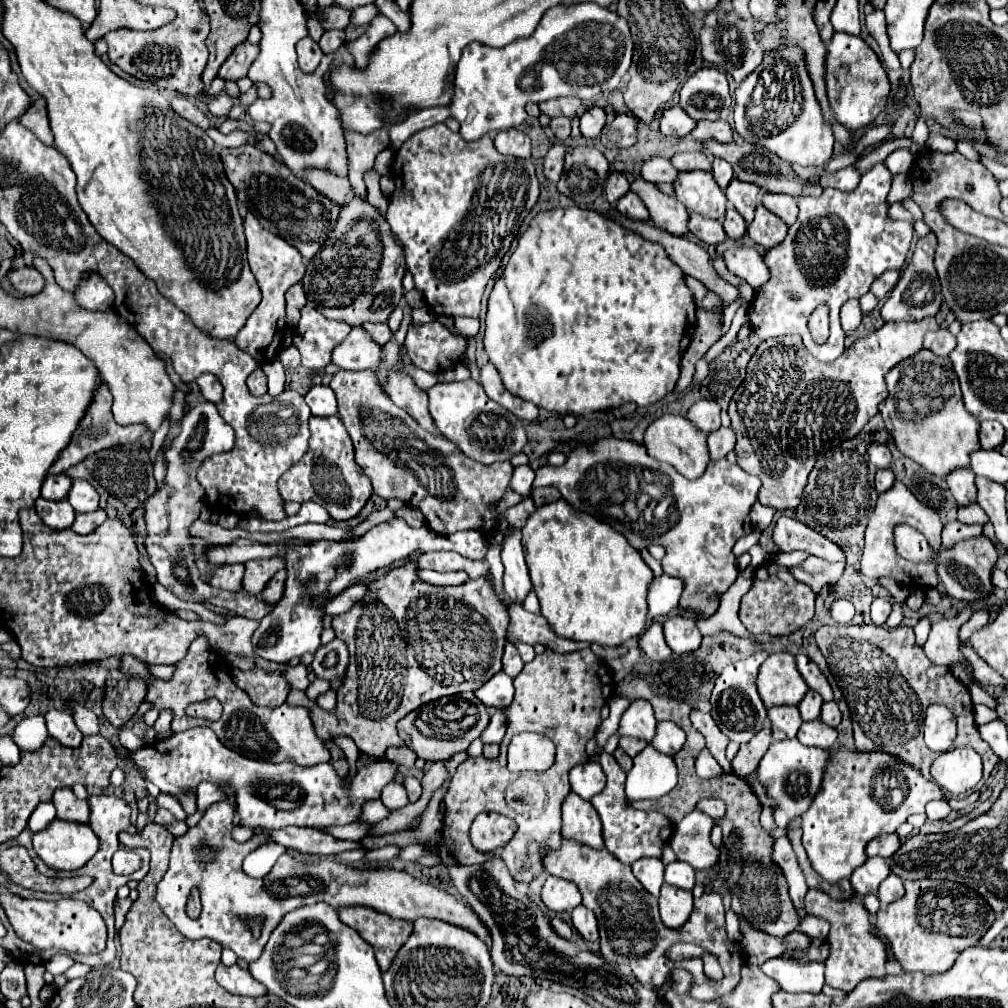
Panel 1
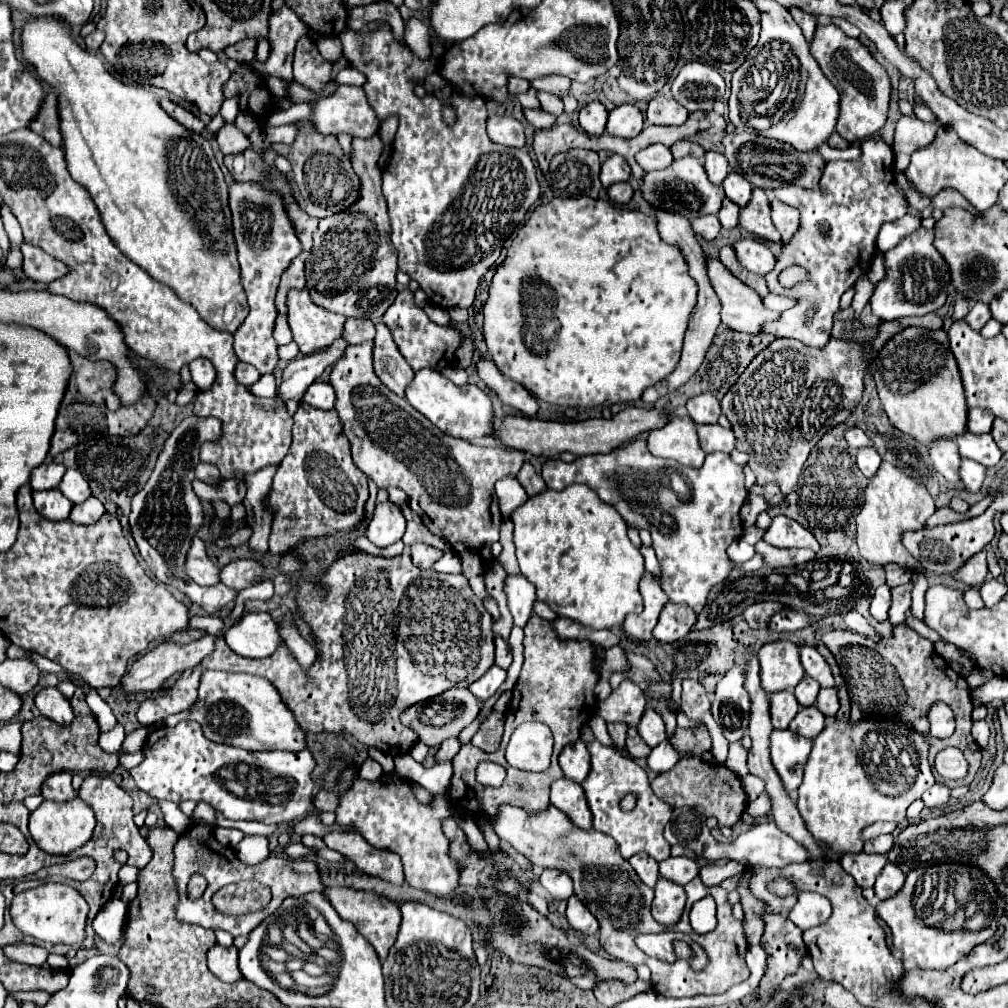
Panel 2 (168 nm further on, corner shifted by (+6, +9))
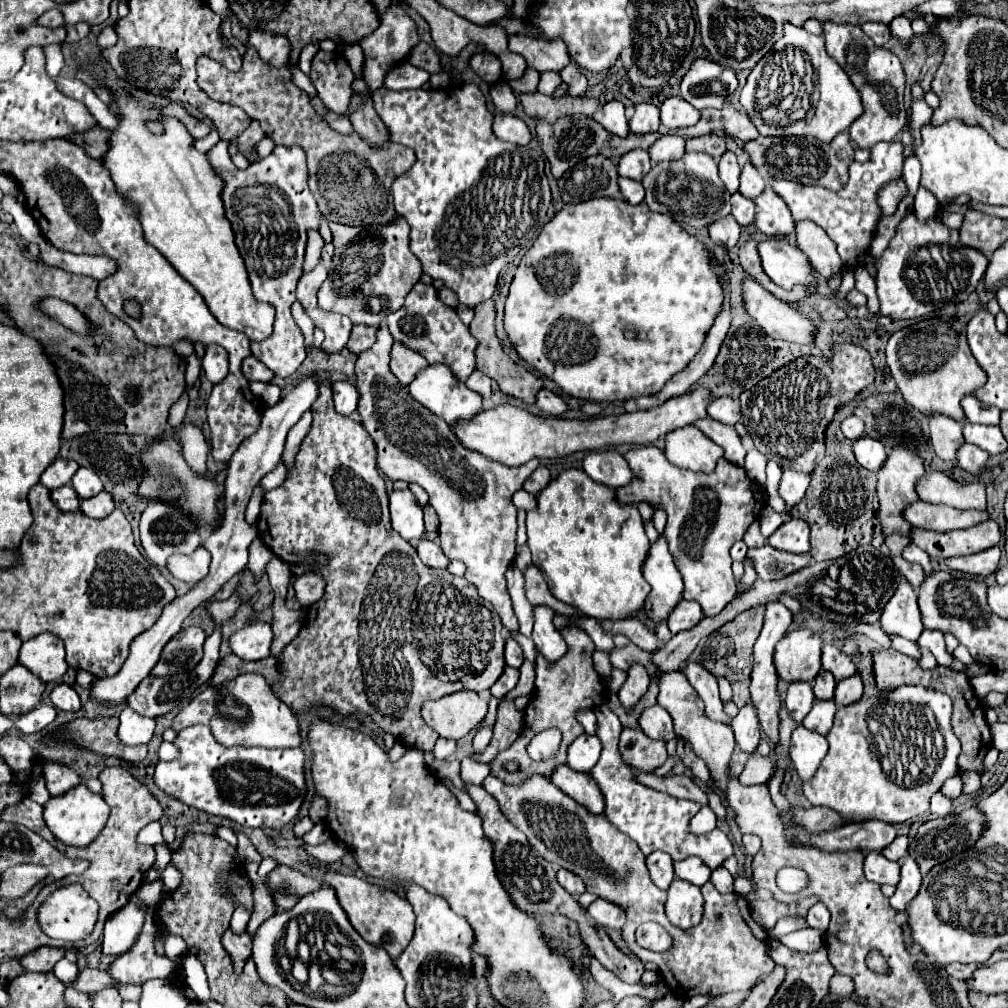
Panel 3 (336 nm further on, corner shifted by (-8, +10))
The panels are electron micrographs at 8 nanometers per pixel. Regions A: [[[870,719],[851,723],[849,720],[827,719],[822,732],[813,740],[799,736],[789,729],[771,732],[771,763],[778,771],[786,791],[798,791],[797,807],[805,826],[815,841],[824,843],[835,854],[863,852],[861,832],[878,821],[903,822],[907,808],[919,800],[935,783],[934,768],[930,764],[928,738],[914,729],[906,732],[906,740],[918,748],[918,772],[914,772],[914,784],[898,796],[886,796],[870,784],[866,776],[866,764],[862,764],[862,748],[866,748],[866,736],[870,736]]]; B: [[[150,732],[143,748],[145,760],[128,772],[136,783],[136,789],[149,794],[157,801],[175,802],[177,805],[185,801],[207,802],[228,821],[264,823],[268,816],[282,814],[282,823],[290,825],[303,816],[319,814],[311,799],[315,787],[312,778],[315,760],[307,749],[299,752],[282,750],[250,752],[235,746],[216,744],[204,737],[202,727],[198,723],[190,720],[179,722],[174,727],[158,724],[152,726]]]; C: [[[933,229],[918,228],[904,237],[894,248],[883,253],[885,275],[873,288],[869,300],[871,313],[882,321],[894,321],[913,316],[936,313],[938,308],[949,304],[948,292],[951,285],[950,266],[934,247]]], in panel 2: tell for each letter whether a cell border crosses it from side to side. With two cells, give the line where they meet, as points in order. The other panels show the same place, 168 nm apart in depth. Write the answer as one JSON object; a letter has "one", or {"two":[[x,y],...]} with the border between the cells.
{"A":{"two":[[813,740],[805,761],[802,781],[797,788],[798,790]]},"B":"one","C":"one"}

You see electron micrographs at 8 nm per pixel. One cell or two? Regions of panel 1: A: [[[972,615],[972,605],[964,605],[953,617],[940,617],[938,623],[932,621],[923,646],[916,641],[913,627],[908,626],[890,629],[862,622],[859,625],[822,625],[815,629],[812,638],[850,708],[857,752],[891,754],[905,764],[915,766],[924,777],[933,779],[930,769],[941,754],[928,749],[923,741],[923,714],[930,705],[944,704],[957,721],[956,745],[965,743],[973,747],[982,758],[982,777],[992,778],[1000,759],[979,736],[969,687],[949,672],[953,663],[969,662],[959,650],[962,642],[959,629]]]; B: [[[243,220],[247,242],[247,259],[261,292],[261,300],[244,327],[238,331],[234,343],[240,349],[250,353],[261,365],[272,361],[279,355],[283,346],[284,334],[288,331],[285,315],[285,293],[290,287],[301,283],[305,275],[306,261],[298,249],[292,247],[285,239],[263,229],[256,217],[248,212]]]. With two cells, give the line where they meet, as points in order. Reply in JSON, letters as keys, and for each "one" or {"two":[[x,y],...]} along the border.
{"A":{"two":[[922,646],[923,652],[935,664],[948,668]]},"B":"one"}

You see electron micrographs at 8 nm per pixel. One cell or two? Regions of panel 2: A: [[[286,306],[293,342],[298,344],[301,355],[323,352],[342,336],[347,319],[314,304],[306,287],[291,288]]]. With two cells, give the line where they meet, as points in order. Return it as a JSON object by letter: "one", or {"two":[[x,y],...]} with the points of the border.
{"A":"one"}

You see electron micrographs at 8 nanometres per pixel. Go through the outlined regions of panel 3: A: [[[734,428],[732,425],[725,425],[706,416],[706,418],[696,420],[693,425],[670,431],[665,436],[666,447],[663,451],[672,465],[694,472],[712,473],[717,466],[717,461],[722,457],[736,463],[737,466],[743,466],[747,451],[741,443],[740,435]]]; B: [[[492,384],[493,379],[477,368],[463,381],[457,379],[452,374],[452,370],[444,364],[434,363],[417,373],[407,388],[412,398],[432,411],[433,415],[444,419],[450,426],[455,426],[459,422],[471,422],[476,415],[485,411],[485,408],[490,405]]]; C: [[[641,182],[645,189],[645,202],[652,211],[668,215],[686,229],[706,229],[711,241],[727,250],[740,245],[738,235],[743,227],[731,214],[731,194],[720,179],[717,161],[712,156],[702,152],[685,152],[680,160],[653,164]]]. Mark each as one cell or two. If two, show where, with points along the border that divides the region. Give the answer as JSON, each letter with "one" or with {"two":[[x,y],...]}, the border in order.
{"A":{"two":[[693,424],[723,451],[723,456]]},"B":{"two":[[464,381],[469,388],[475,390],[480,395],[487,405]]},"C":{"two":[[731,214],[715,220],[706,229]]}}

